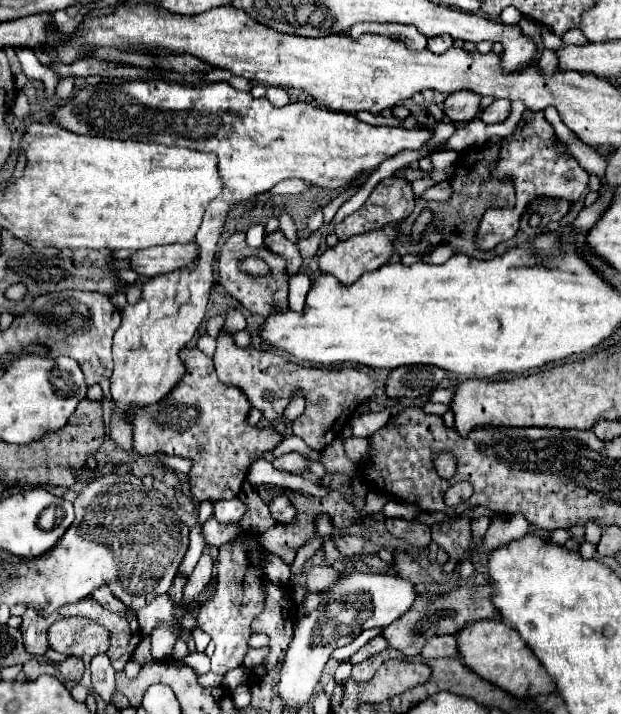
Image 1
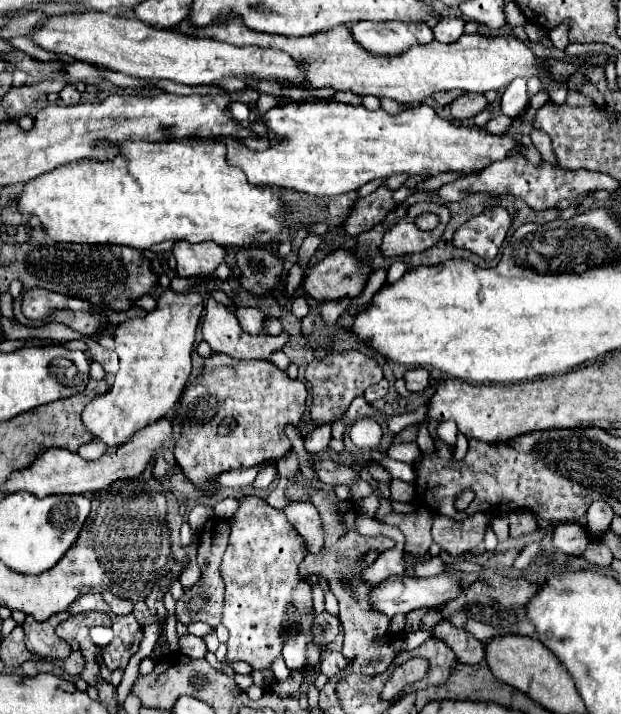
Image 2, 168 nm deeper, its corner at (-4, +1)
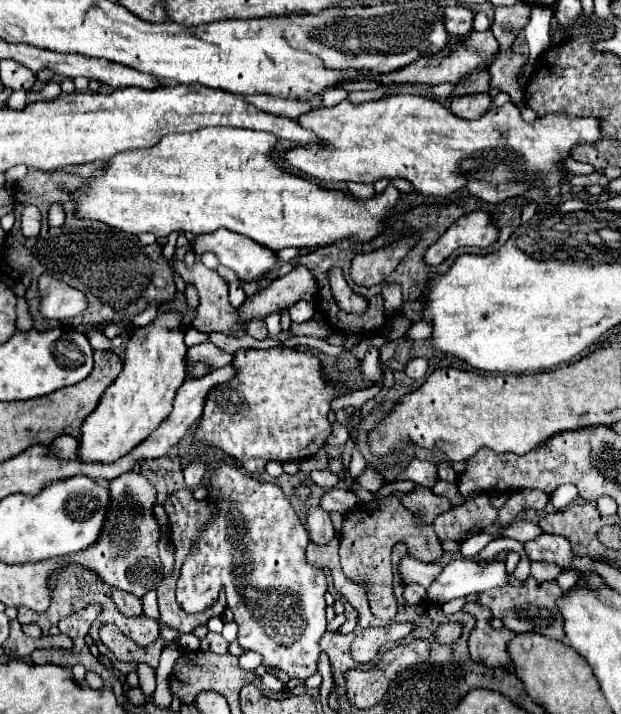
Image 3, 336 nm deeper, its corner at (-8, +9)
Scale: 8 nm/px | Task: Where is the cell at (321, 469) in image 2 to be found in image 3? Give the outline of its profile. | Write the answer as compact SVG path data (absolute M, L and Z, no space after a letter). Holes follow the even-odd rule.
M366 467L358 477L356 477L356 483L360 485L360 487L364 487L364 489L368 489L370 493L374 493L374 491L378 491L380 487L382 487L382 475L376 471L376 469L372 469L372 467Z

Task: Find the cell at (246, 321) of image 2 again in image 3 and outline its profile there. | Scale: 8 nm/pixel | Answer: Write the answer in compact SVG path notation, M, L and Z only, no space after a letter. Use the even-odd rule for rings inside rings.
M250 319L246 325L246 333L252 335L254 339L266 339L268 337L268 329L264 319Z

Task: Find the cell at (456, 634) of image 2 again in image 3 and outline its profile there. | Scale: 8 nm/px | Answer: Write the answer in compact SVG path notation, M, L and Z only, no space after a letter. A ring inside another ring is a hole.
M476 601L474 603L466 603L462 607L464 613L470 613L474 615L476 619L476 625L470 633L470 639L468 639L468 651L470 651L470 657L476 661L476 663L484 663L488 667L506 667L510 665L510 657L506 653L506 647L508 647L508 641L516 635L508 629L492 629L488 625L488 619L492 617L482 605L478 605Z

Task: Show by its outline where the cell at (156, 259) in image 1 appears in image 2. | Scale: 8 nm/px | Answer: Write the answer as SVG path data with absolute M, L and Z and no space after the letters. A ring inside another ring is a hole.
M176 241L174 255L178 261L178 275L180 277L194 277L194 275L212 275L220 263L224 263L224 257L228 255L224 245L218 245L214 241L204 243L188 243L188 241Z

